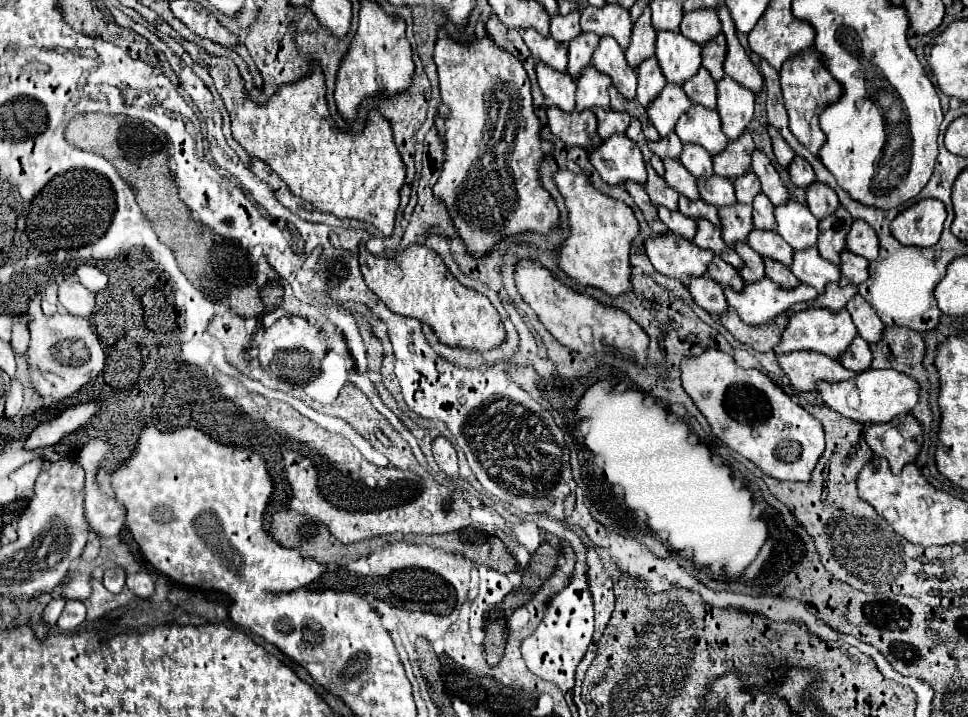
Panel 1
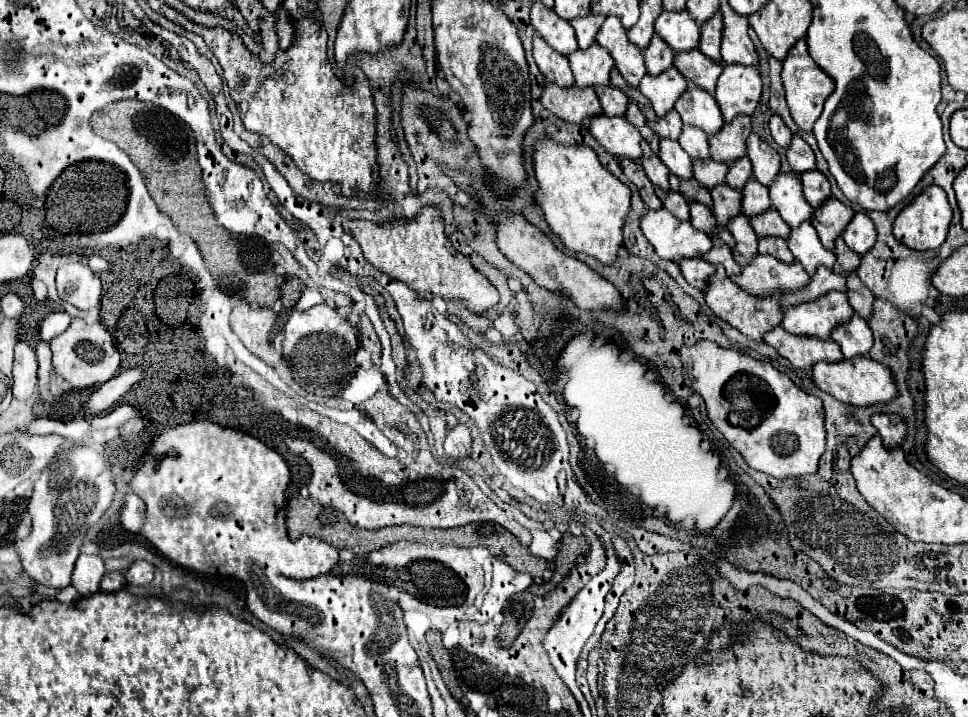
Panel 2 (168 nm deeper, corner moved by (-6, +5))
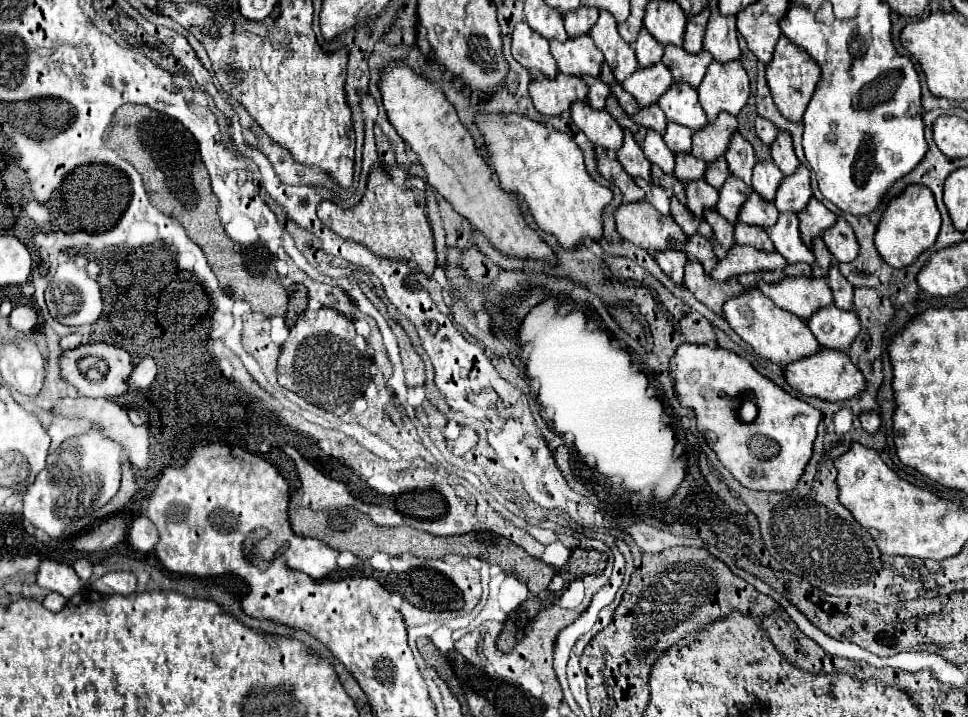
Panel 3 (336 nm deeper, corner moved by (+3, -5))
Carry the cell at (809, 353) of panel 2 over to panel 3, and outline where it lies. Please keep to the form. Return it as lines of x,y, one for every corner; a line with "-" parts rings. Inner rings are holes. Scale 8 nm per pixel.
752,289
740,297
726,301
724,319
762,359
772,361
780,367
786,367
788,363
798,359
818,355
822,351
822,347
816,345
816,337
812,337
808,325
800,323
798,317
792,317
792,313
772,305
772,301
768,301
768,297
764,297
758,289

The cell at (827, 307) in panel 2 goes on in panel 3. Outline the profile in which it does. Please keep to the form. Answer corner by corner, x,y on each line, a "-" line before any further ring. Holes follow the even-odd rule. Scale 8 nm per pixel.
786,277
778,285
760,281
760,291
772,299
776,307
790,311
804,323
808,323
816,311
834,303
828,283
816,277

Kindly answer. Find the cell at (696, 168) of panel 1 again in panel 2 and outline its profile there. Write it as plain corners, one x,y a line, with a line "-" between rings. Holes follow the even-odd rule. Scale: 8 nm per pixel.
683,127
679,145
691,155
691,157
709,157
709,137
699,127

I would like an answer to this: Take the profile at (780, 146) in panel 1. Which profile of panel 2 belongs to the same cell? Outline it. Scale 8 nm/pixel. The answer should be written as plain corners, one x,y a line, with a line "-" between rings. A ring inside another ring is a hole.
771,115
771,121
769,121
769,129
771,129
771,137
777,145
781,147
787,147
789,141
791,141
791,131
789,127
783,123
783,119
779,115

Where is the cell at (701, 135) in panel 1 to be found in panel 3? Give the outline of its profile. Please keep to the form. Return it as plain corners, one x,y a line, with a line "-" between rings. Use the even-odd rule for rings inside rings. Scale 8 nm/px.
672,83
672,89
660,97
658,107
664,111
668,121
684,125
692,131
700,131
704,125
708,125
706,113
698,101
698,93
690,85

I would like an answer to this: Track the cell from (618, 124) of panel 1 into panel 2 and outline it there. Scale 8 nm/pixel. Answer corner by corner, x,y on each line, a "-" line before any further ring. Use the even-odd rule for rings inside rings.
613,85
601,87
599,101
601,101
601,105
603,105
603,113
605,113
605,115
625,115
627,95
621,93
621,89
617,89
617,87
613,87

